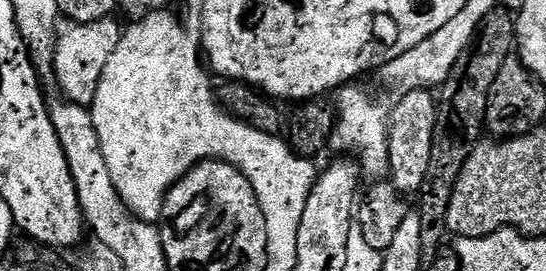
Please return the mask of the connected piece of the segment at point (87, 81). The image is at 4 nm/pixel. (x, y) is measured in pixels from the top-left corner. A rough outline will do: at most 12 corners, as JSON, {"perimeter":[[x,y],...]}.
{"perimeter":[[111,16],[57,22],[53,74],[71,104],[88,107],[120,41]]}

